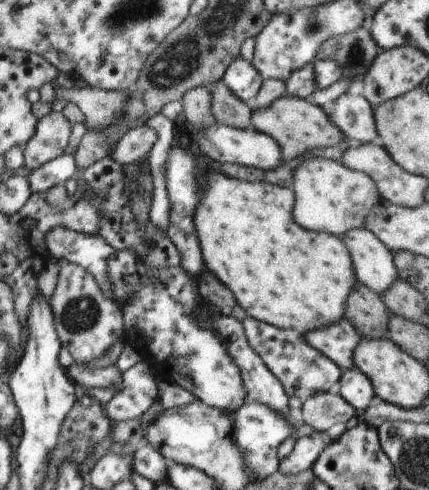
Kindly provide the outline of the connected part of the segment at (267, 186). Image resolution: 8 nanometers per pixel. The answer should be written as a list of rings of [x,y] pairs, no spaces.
[[[218,171],[208,175],[203,183],[202,201],[196,209],[196,229],[210,271],[230,287],[245,312],[260,322],[305,333],[344,318],[349,297],[359,281],[350,250],[343,239],[326,232],[312,233],[302,229],[292,217],[296,198],[295,191],[288,184],[272,185],[264,180],[240,181],[226,176]]]

